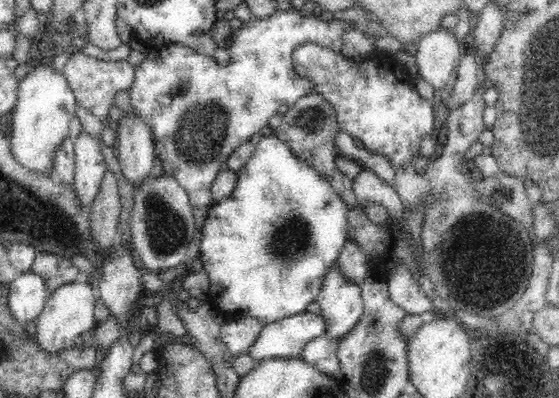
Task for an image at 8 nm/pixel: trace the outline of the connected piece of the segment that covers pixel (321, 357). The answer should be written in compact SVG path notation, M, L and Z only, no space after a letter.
M319 335L311 339L301 351L301 358L312 364L322 373L340 379L339 360L337 359L337 343L328 335Z

